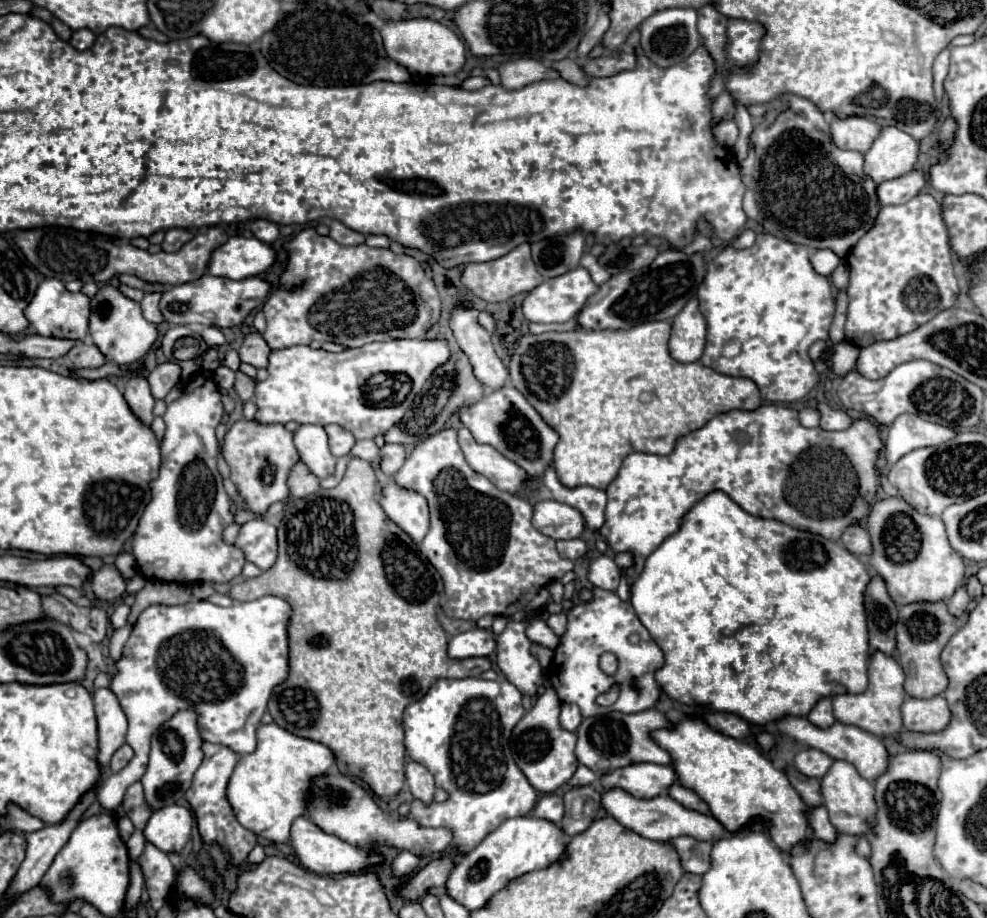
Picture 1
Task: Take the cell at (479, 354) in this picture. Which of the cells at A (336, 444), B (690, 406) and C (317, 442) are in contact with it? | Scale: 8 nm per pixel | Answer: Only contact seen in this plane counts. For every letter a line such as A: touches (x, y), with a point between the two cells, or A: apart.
A: apart
B: touches (508, 372)
C: apart

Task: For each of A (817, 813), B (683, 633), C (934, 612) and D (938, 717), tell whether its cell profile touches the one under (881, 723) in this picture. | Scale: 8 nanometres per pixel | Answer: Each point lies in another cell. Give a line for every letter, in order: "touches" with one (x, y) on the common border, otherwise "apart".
A: apart
B: touches (865, 687)
C: touches (904, 675)
D: touches (900, 713)

